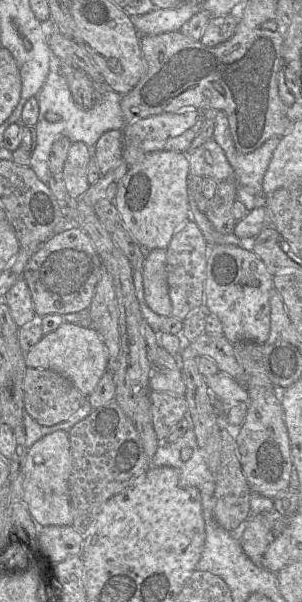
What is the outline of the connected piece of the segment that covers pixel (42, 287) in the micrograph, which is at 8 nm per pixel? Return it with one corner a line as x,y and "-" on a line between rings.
75,227
52,235
33,253
22,273
36,316
42,318
88,311
102,269
103,264
84,230

